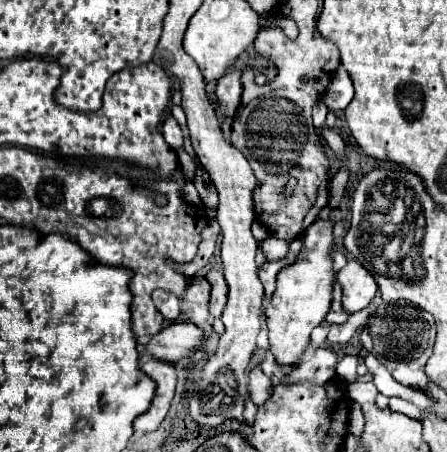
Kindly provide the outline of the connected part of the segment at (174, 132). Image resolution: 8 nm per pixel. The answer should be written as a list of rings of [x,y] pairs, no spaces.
[[[167,116],[163,120],[163,136],[165,136],[165,142],[169,146],[173,146],[173,148],[181,148],[183,146],[183,134],[181,134],[181,128],[175,122],[173,116]]]

